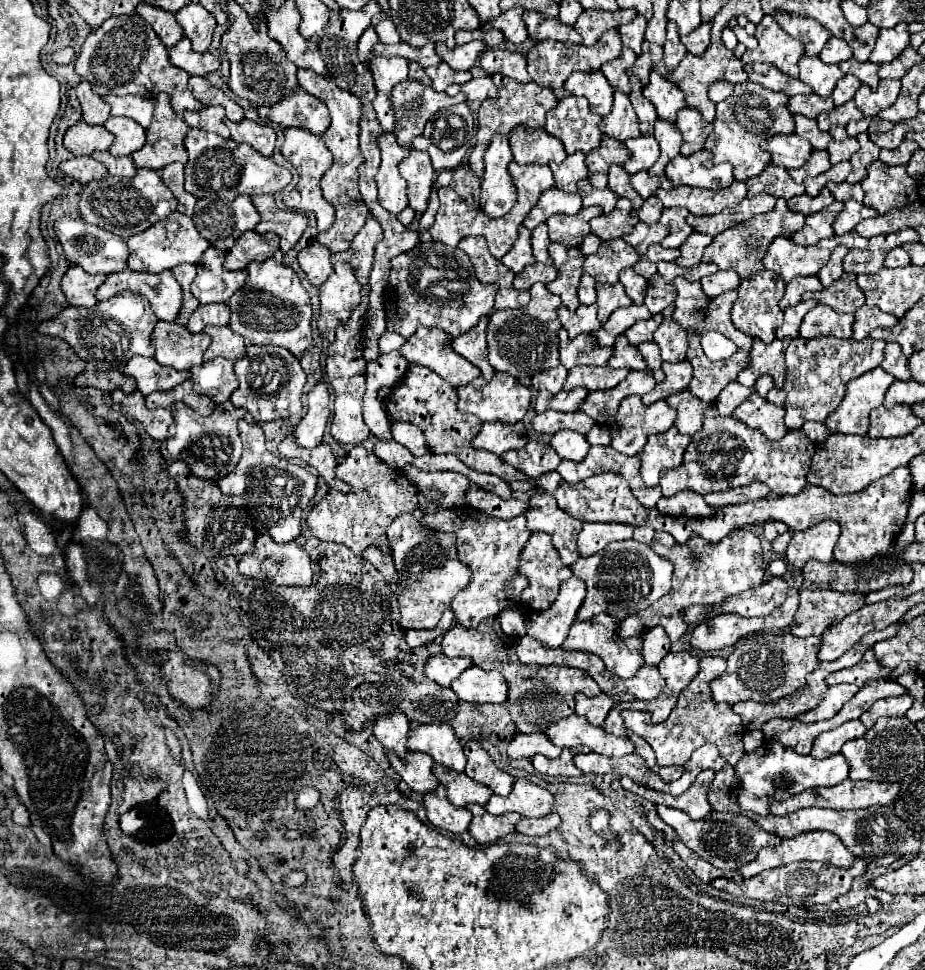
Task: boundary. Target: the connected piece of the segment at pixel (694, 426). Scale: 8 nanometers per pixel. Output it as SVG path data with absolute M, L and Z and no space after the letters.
M689 390L669 396L667 404L677 410L677 418L675 418L677 430L681 430L681 434L689 434L689 436L693 436L695 432L701 430L705 412L713 406L711 402L701 402Z

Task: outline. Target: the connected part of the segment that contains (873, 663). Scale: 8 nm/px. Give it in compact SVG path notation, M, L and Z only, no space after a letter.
M867 650L863 654L863 658L851 666L851 668L843 668L839 672L833 672L827 676L827 684L833 686L833 684L841 684L841 682L849 682L849 684L857 684L857 686L863 686L865 682L869 680L881 680L881 678L887 678L887 672L883 666L879 666L879 662L875 660L873 656L873 650Z

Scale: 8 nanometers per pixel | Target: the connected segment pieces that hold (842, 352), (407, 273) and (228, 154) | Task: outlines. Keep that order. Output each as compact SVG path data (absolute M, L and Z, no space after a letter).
M793 338L787 348L787 378L785 378L785 424L787 428L801 428L807 420L825 422L831 412L839 408L845 398L847 382L877 368L883 362L885 340L865 338L861 342L853 338Z
M429 240L419 242L413 250L399 254L391 262L391 276L385 290L385 312L387 312L387 330L397 332L405 338L411 338L419 326L437 326L447 332L451 338L471 330L481 316L493 312L493 302L497 294L497 284L483 284L475 278L469 256L461 248L449 248L441 242Z
M191 128L185 138L185 148L189 154L189 162L185 166L185 190L197 198L233 200L241 194L275 194L291 182L291 172L287 168L275 164L271 158L247 144L239 144L231 138L227 140L213 132Z

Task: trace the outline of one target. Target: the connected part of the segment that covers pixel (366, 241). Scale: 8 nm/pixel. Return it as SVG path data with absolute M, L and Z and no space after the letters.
M369 214L365 226L359 230L359 234L353 238L349 250L333 254L333 260L347 260L353 266L357 264L357 260L371 260L373 262L373 250L377 246L377 242L383 238L383 230L379 226L379 222Z

